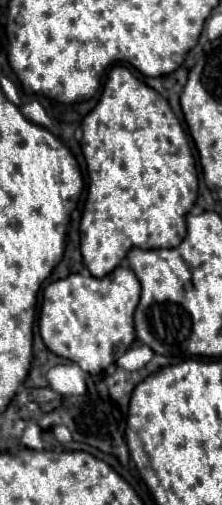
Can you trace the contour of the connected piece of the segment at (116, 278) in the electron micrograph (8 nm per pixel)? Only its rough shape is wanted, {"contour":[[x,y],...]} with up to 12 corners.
{"contour":[[68,275],[44,289],[46,347],[86,373],[134,343],[140,281]]}

